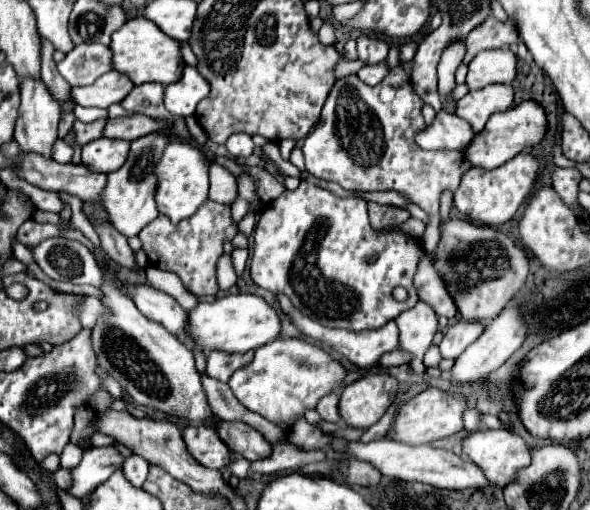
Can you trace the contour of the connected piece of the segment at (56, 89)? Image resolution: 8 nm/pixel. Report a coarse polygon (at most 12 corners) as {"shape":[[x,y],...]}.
{"shape":[[43,40],[41,78],[51,96],[61,104],[61,114],[75,102],[71,86],[57,72],[53,46]]}

